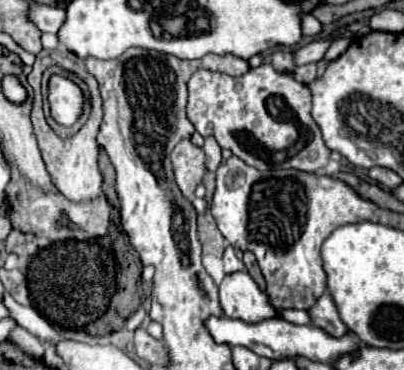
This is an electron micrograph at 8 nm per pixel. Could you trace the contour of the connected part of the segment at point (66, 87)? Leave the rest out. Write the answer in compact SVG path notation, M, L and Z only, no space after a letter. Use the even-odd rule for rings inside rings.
M52 74L48 82L48 104L50 116L58 124L72 126L84 110L84 92L70 78Z

